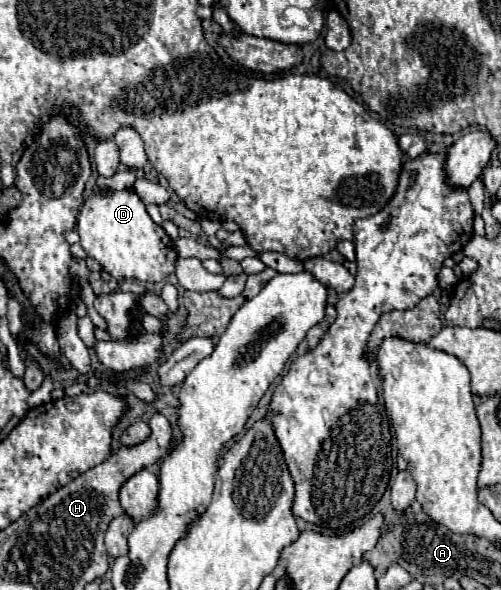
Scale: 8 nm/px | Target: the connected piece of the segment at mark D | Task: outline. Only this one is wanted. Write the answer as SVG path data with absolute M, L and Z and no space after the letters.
M121 190L109 196L91 194L77 218L79 244L89 258L97 260L113 278L135 278L141 282L161 282L175 272L177 250L165 230L151 220L135 190Z

